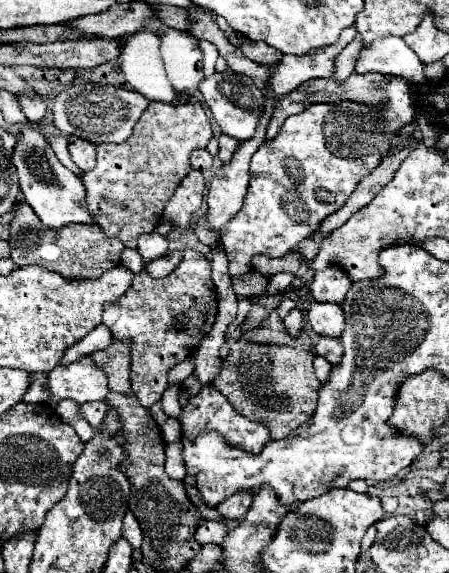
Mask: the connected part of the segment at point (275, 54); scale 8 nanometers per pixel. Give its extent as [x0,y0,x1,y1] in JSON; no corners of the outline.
[240,40,284,64]

